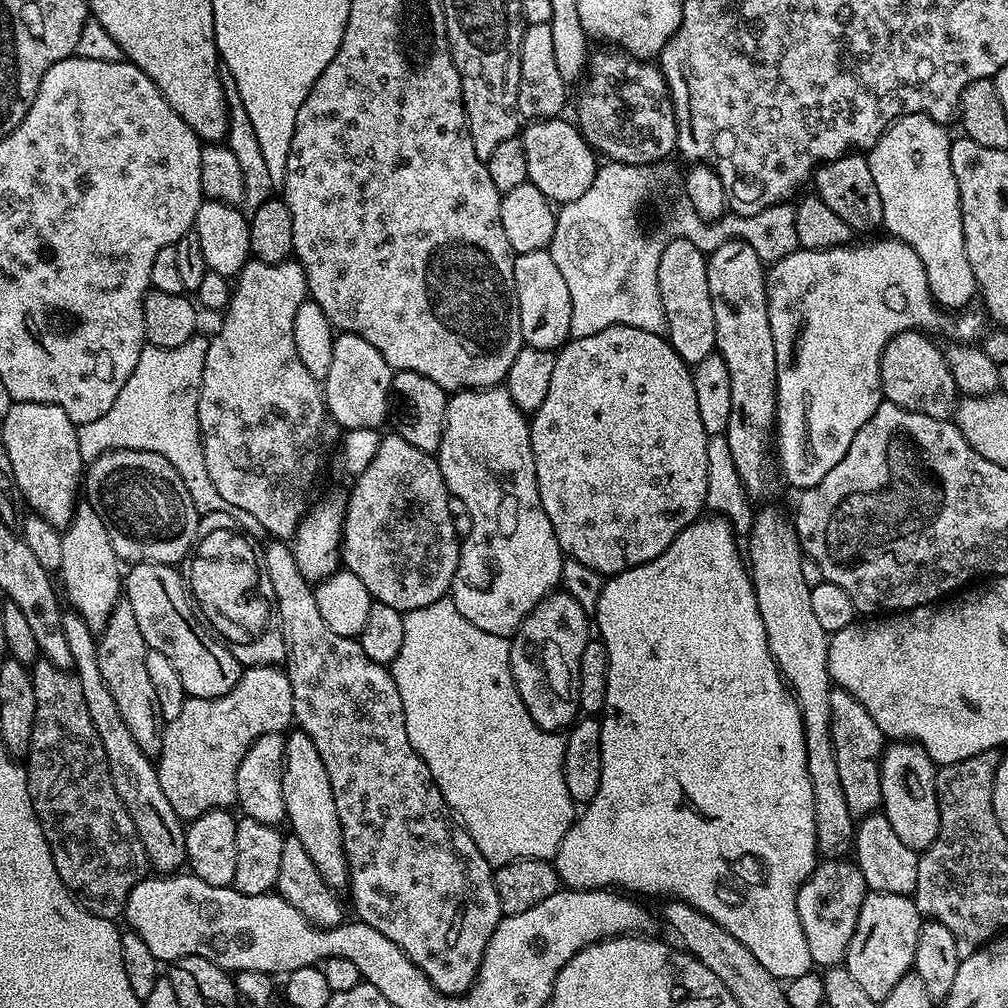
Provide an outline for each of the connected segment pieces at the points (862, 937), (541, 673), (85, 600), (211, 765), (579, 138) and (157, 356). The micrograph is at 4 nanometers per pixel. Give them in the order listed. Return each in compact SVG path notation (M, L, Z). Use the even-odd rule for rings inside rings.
M869 892L865 896L862 910L858 910L858 926L854 926L854 938L850 938L846 966L854 982L858 982L858 986L862 986L870 998L877 1002L884 1000L886 994L894 990L898 978L913 971L921 923L922 917L912 896L885 892Z
M553 590L533 610L510 637L509 666L518 694L534 722L547 732L567 729L580 712L578 670L582 650L590 639L590 616L575 600L571 591Z
M87 502L77 503L72 523L62 532L62 562L58 569L59 583L68 594L73 609L80 613L86 626L100 633L108 621L116 601L122 596L122 561L110 546L110 534L98 518L98 510ZM64 583L64 588L63 584Z
M271 664L245 667L238 682L224 696L188 696L185 699L178 716L163 725L160 755L156 764L162 791L181 820L191 822L211 808L225 809L236 804L238 762L244 757L249 745L261 734L271 731L283 733L289 727L287 724L293 723L293 706L294 694L290 690L287 671L283 667Z
M564 119L533 120L519 137L526 150L527 183L538 186L544 197L556 206L582 198L582 194L590 190L598 167L597 153L584 141L584 135L575 123Z
M203 334L192 336L182 346L173 348L159 348L148 344L138 354L138 366L126 378L126 386L118 390L118 398L114 398L114 406L102 414L102 418L94 418L94 422L86 422L79 425L76 430L78 438L78 450L80 459L84 462L96 460L104 452L112 452L115 448L129 448L130 450L142 450L143 452L157 452L162 458L166 458L178 470L182 482L186 482L186 490L194 502L197 513L207 514L210 512L225 512L232 516L247 530L251 536L259 537L262 529L258 518L246 514L246 510L238 510L214 487L210 482L210 474L206 471L206 458L202 454L203 440L200 439L200 427L198 426L198 394L202 386L202 370L206 362L206 350L208 349L209 337Z

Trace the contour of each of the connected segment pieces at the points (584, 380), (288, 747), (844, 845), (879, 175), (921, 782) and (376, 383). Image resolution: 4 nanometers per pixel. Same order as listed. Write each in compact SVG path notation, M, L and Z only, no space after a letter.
M615 324L606 330L598 330L598 334L589 336L577 336L569 339L563 348L555 353L554 375L550 377L550 390L546 390L546 398L542 406L538 406L536 412L531 413L530 427L532 430L532 449L534 450L534 470L536 471L536 481L538 482L538 494L542 502L542 510L546 510L546 518L550 518L550 526L554 526L554 538L558 538L558 546L565 557L577 560L584 568L589 568L592 572L604 572L603 574L615 574L625 572L627 568L632 568L635 564L645 564L658 554L662 554L674 542L674 538L684 527L692 524L695 520L701 519L702 513L706 508L706 486L708 485L708 463L706 462L706 450L708 449L709 434L702 426L702 414L698 414L698 394L694 394L694 382L692 381L692 368L672 349L664 336L650 334L646 330L638 330L634 326L625 324Z
M292 731L284 736L282 802L286 824L292 827L289 828L291 835L296 836L310 858L314 858L314 866L318 866L318 872L326 883L334 890L347 889L348 863L338 822L338 806L334 806L334 790L330 790L330 774L326 774L326 766L322 766L318 746L310 742L306 733Z
M764 506L760 513L753 515L750 520L750 529L752 533L748 536L748 552L746 548L746 564L750 569L752 585L754 586L754 594L758 602L758 614L762 614L762 626L766 626L766 638L770 646L770 654L774 658L774 662L778 666L780 676L788 685L788 690L796 700L798 710L802 714L802 726L804 727L804 741L806 742L806 770L810 774L810 786L814 790L814 822L816 823L816 850L821 857L824 858L844 858L853 851L854 848L854 818L849 814L846 806L846 798L842 795L842 781L838 778L838 762L834 754L834 746L832 745L832 715L830 714L830 694L833 690L832 675L828 669L828 641L829 633L822 630L822 625L818 623L813 608L810 607L810 594L812 588L806 584L803 574L806 571L806 557L800 546L800 539L796 536L796 526L791 519L788 520L776 508L768 508L772 506Z
M923 112L899 116L891 126L878 138L878 142L867 153L870 174L874 174L874 186L878 186L878 194L882 198L883 227L889 228L891 235L897 240L906 242L922 258L924 273L928 279L928 290L932 299L941 309L956 308L964 310L977 295L978 289L974 270L970 270L970 258L966 258L966 242L962 234L962 210L958 182L954 178L954 170L950 166L950 150L953 137L948 136L949 129L943 124L934 122L934 118L925 116Z
M892 742L880 757L880 803L882 814L894 826L894 834L918 854L934 842L940 829L936 797L937 765L915 742Z
M340 332L334 339L334 356L330 358L330 370L324 375L322 391L324 406L330 420L341 424L341 429L373 428L379 429L379 424L389 419L388 391L392 385L394 370L362 338L353 332Z

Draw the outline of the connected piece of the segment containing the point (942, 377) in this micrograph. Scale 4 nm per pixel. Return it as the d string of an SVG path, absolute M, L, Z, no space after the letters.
M920 330L899 332L886 345L880 356L882 396L887 403L897 404L911 412L926 414L930 418L939 420L948 420L954 412L952 395L957 395L958 392L955 374L947 364L945 349L941 346L939 348L929 338L932 339Z

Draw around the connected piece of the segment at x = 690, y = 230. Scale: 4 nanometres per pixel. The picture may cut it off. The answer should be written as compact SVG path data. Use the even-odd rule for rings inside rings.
M786 202L772 204L766 209L758 212L739 214L726 212L715 220L703 220L700 216L693 215L686 229L689 242L702 250L705 254L713 252L722 243L741 239L753 247L760 260L766 264L773 264L790 252L796 251L799 247L797 242L797 230L794 229L795 207Z

